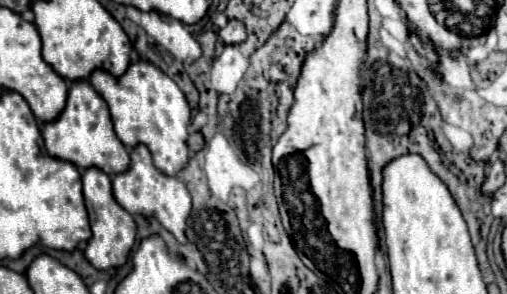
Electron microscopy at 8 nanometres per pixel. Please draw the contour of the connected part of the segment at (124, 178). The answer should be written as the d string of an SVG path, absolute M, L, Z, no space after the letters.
M137 145L135 149L131 149L131 167L125 173L113 177L113 195L119 201L119 205L131 215L155 217L179 243L187 243L185 229L191 213L191 195L183 181L161 173L153 165L151 153L145 145Z

